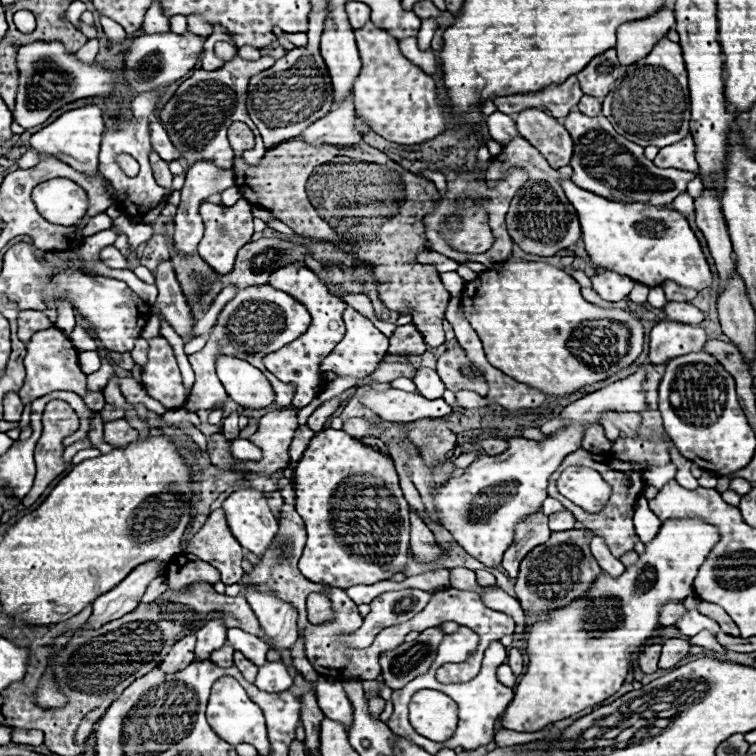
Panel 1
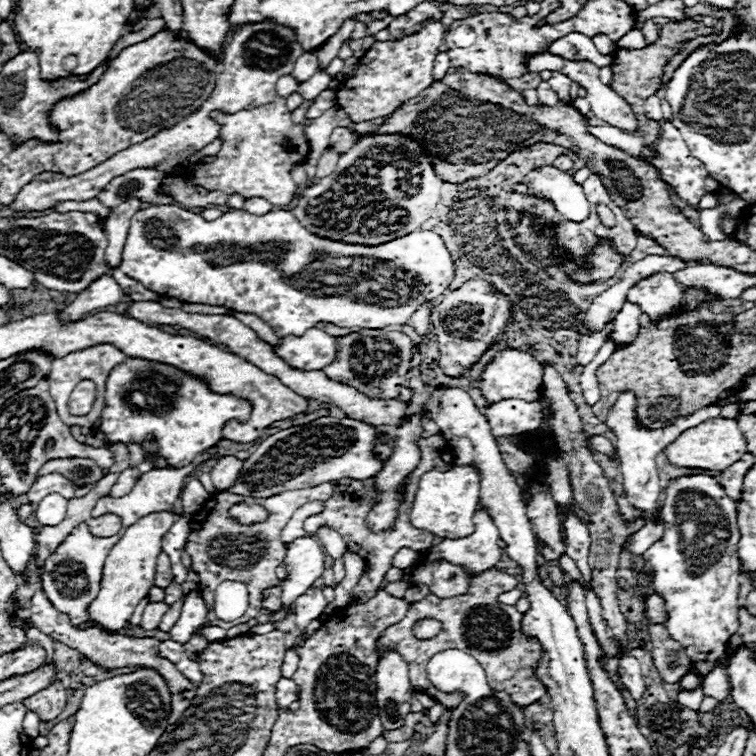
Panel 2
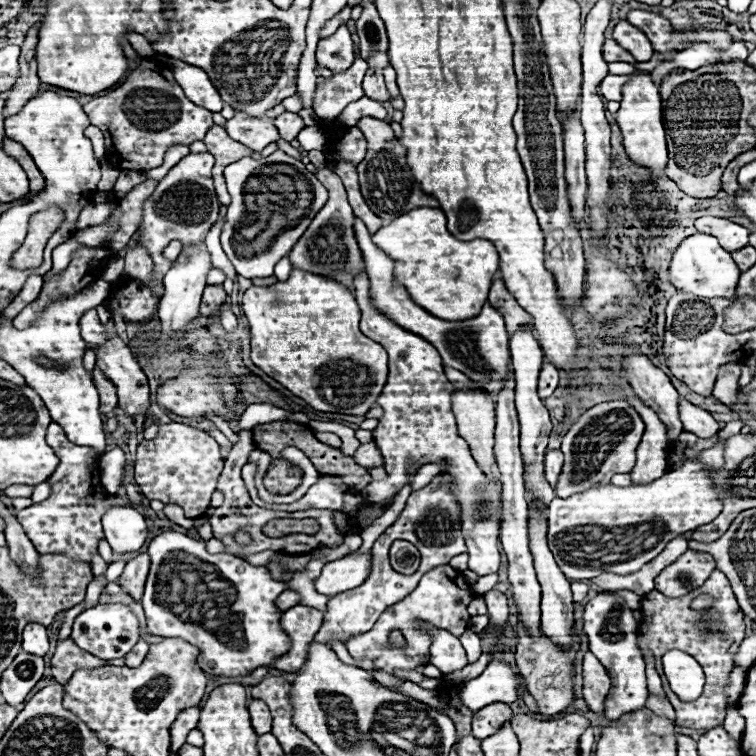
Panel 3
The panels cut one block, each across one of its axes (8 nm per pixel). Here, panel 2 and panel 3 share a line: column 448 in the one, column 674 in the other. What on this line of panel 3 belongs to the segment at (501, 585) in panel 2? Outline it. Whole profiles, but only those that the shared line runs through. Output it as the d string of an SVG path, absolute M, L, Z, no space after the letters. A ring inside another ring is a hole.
M714 570L704 586L696 588L694 592L690 592L682 598L668 598L668 596L662 596L658 590L654 590L642 598L642 612L650 618L652 628L648 628L638 638L638 644L642 648L648 648L654 652L656 670L662 678L662 686L668 694L668 700L672 702L672 706L676 710L676 724L688 726L688 728L706 728L706 730L722 724L722 720L726 716L724 688L726 688L728 676L734 668L734 652L738 650L738 644L742 644L742 640L746 638L744 612L738 608L738 602L734 598L728 578L720 570ZM700 594L712 596L714 602L708 610L692 610L692 600L698 598ZM668 650L688 652L702 664L704 674L706 674L706 686L704 686L702 696L696 702L682 702L674 692L670 692L664 672L662 672L662 660L660 660L664 656L664 652L668 652Z

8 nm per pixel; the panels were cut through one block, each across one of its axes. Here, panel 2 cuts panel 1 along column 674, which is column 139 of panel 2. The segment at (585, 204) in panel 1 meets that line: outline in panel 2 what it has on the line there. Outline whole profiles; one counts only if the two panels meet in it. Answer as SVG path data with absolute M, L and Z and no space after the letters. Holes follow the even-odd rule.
M176 204L170 206L150 206L144 208L142 212L138 212L132 220L130 220L130 230L128 230L128 238L124 244L124 252L122 252L122 262L120 262L120 270L138 280L144 288L164 296L164 298L176 298L180 302L192 302L192 304L208 304L208 306L226 306L232 308L236 312L246 312L246 314L256 314L260 316L264 322L268 322L272 326L272 330L282 338L288 334L302 334L308 328L314 328L316 322L332 322L340 328L350 328L350 326L358 326L358 328L386 328L386 326L402 326L410 320L410 316L424 304L424 302L432 302L438 296L444 294L444 290L454 282L456 278L456 270L454 270L454 260L444 244L444 240L430 230L416 230L410 232L406 236L400 236L396 240L384 242L384 244L376 244L376 246L366 246L366 244L348 244L348 242L338 242L338 240L328 240L328 238L320 238L314 236L310 230L306 230L292 212L288 210L272 210L264 216L254 216L248 214L244 210L234 210L228 212L224 216L220 216L218 220L206 222L200 214L188 212Z

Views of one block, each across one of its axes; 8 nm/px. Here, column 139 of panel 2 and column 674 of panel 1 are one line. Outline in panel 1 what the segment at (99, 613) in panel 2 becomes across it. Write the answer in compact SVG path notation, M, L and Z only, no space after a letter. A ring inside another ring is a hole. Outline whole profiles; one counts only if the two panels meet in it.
M698 518L666 520L660 526L658 534L644 544L646 550L640 554L638 562L626 566L626 570L618 578L602 572L592 582L592 588L586 590L586 596L546 616L538 616L538 620L526 630L526 652L530 658L528 670L514 688L514 700L502 714L502 726L514 732L538 732L556 720L568 718L616 694L624 684L638 650L646 646L662 626L658 620L660 608L666 602L684 602L694 592L692 582L696 578L696 572L716 542L718 530Z

